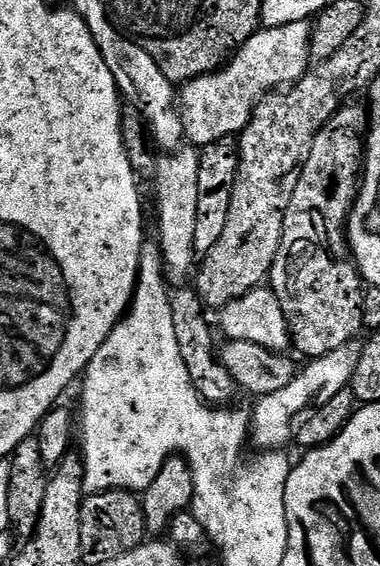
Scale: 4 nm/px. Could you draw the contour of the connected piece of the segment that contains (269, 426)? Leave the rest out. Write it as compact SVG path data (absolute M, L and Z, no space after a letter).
M354 340L346 347L340 347L338 351L330 351L325 357L311 360L308 363L310 365L297 374L290 387L282 387L282 391L261 396L260 406L256 409L256 421L254 417L254 437L256 433L257 439L268 445L264 447L288 447L284 445L292 441L292 428L296 429L298 425L296 417L303 418L315 405L321 407L329 404L352 385L358 374L359 363L364 358L363 351L364 345L359 340Z

